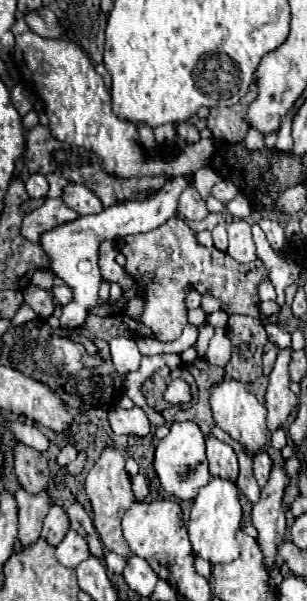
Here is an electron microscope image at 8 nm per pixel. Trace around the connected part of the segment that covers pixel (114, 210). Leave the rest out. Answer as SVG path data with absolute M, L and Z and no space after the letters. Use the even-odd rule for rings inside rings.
M172 177L166 181L166 185L150 199L146 201L122 201L112 207L106 207L102 213L96 215L84 215L76 221L64 223L54 231L48 231L40 237L40 243L48 257L52 259L52 273L56 273L64 283L72 289L74 301L64 307L64 315L60 315L60 327L62 329L76 329L82 327L82 321L86 319L86 313L90 307L100 303L98 287L102 283L100 267L98 267L98 249L102 241L118 239L124 235L136 235L136 233L148 233L162 223L166 223L170 217L176 215L176 205L180 193L190 185L186 177Z

